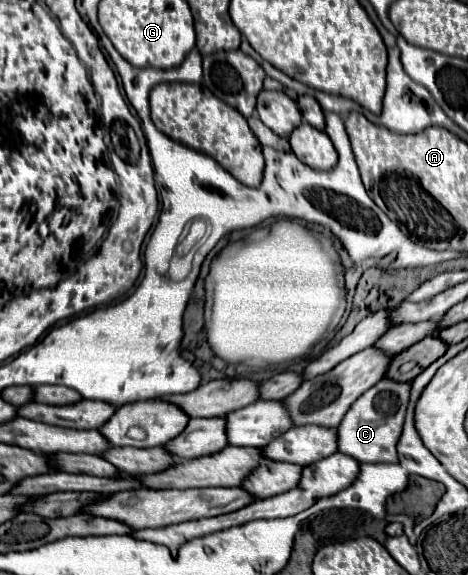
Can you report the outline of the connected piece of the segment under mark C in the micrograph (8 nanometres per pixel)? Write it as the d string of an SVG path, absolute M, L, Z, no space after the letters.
M385 377L381 385L373 385L353 409L345 415L345 421L337 427L339 431L339 451L351 457L357 457L361 463L397 463L395 445L403 431L403 421L409 405L409 387L411 383L391 381Z

